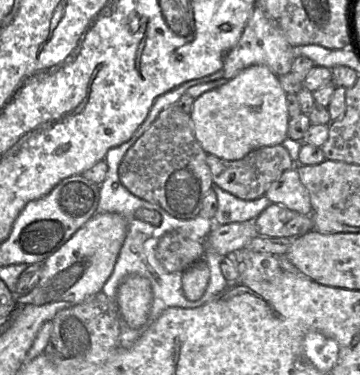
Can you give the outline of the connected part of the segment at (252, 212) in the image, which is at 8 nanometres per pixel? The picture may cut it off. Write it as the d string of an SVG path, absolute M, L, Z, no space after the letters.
M215 184L212 188L218 201L214 224L224 225L255 220L271 204L265 195L255 200L243 200L224 191Z

